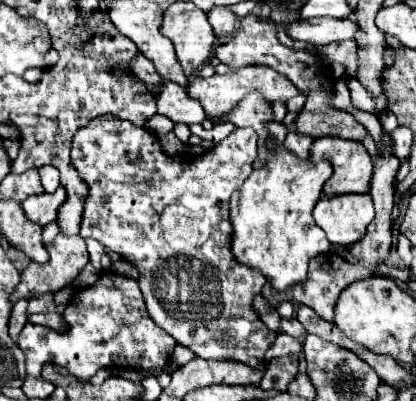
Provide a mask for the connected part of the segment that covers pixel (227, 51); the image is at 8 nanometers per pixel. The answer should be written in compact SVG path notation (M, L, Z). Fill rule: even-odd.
M246 16L246 18L240 20L240 30L236 32L236 36L230 38L224 46L218 46L214 50L214 54L222 64L226 64L232 70L252 66L252 64L270 66L276 72L284 74L294 86L298 86L298 90L302 94L306 94L306 104L304 104L304 108L302 108L302 112L296 120L296 132L308 134L308 136L314 136L314 138L338 136L338 138L358 140L358 142L362 142L362 138L366 136L366 128L362 124L358 124L352 114L340 112L340 110L334 110L334 108L328 106L328 96L332 96L332 78L330 78L330 72L328 72L328 66L318 62L306 50L292 50L292 48L282 46L276 40L274 24L258 22L256 16Z

